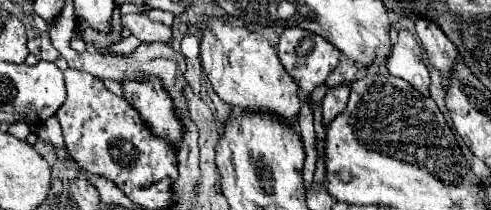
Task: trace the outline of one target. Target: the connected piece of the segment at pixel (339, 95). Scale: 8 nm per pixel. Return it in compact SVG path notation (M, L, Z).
M342 84L338 88L330 88L322 100L322 124L328 126L340 112L346 108L346 100L350 94L350 84Z

